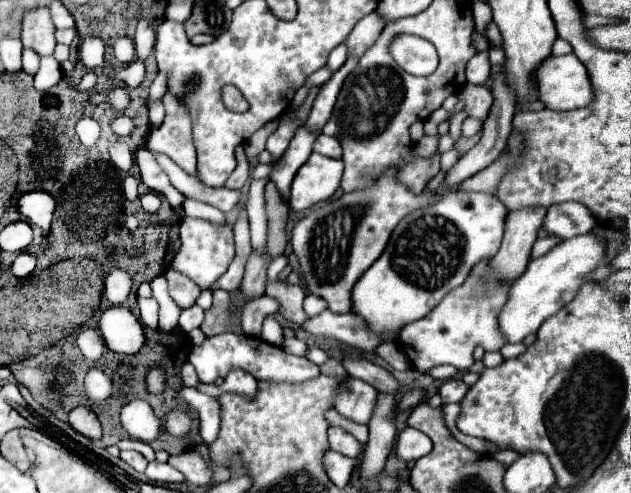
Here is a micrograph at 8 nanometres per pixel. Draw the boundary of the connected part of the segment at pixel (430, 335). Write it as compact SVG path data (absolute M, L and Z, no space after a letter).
M488 261L476 265L466 283L448 293L430 315L402 329L398 345L408 357L408 361L414 365L414 369L426 373L430 367L436 365L454 365L460 371L468 371L474 365L476 345L482 345L486 351L500 351L500 347L504 345L504 337L498 329L498 313L502 309L500 305L506 303L510 285L482 287L480 275L484 275L484 271L488 271Z

